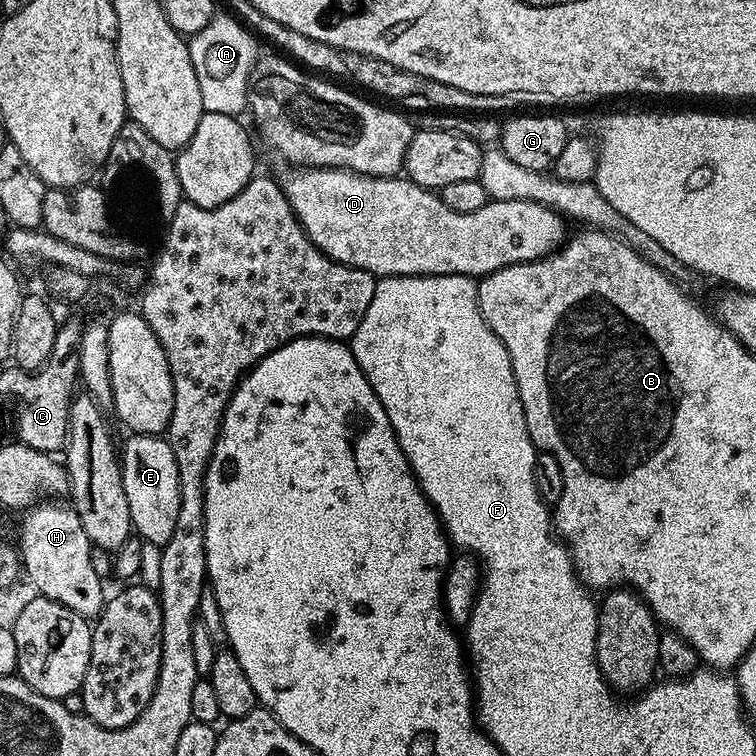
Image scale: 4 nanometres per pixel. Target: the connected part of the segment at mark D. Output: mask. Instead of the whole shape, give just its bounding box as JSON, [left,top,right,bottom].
[278,166,565,278]

